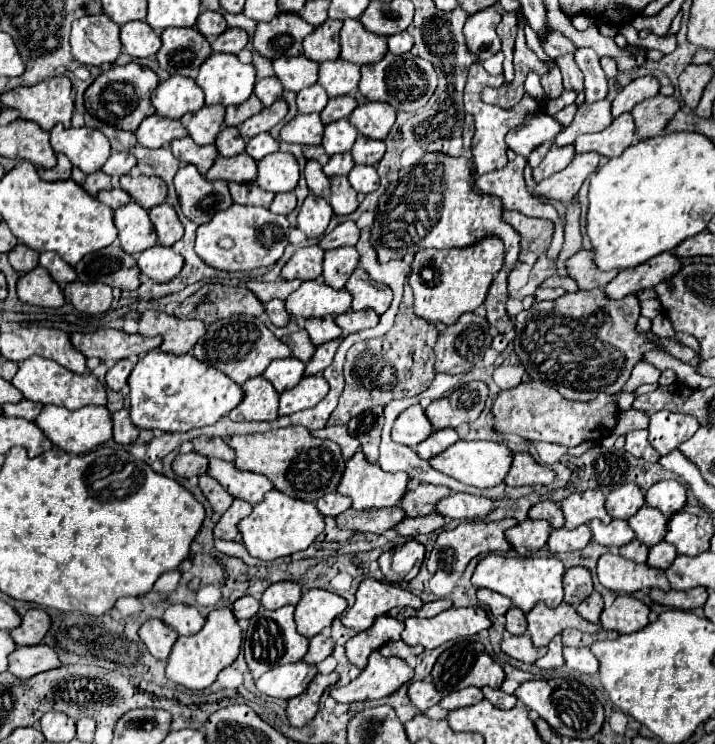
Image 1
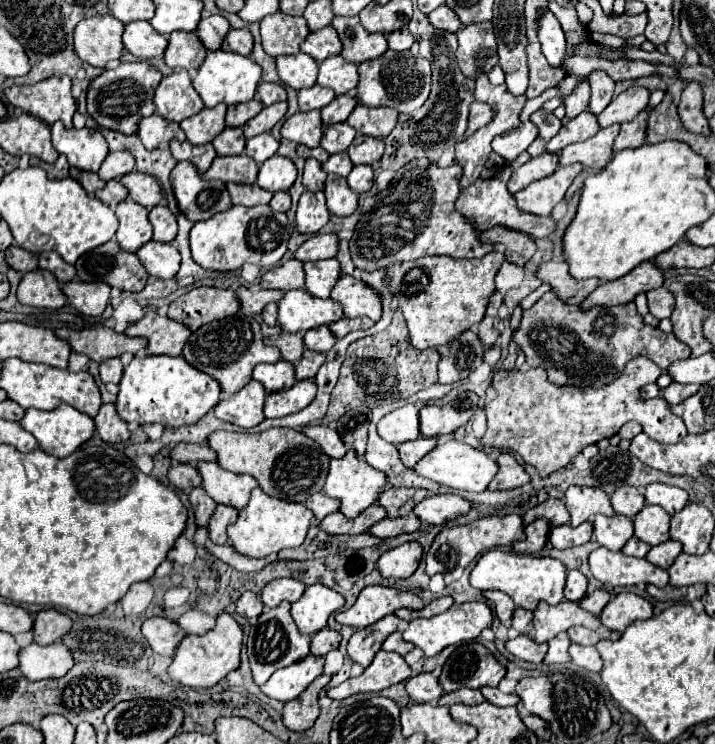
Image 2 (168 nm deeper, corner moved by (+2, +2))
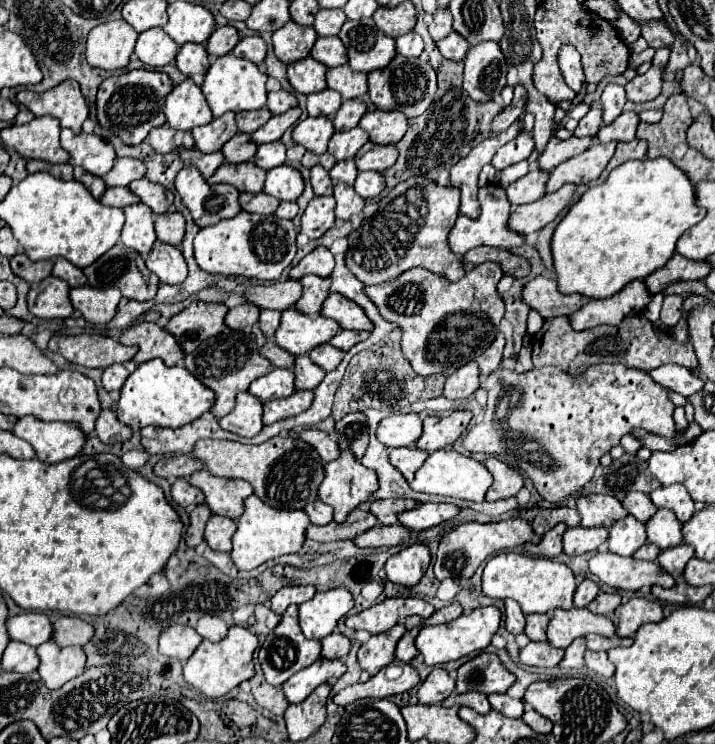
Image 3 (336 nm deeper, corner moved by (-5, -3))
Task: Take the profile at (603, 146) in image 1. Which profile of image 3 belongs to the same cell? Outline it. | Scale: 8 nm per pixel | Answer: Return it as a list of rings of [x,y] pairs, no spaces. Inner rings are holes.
[[[616,141],[608,145],[592,145],[584,153],[560,163],[556,169],[552,169],[550,179],[546,183],[546,191],[552,193],[560,189],[564,183],[588,183],[600,177],[608,161],[612,159],[612,153],[616,149]]]

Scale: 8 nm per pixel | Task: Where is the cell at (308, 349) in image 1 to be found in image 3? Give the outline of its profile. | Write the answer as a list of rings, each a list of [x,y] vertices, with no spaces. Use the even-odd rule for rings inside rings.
[[[268,341],[268,343],[260,349],[260,353],[262,353],[266,359],[270,359],[270,361],[274,363],[274,367],[284,367],[284,369],[292,369],[294,359],[296,359],[296,357],[292,357],[292,353],[284,353],[284,349],[280,349],[274,341]]]

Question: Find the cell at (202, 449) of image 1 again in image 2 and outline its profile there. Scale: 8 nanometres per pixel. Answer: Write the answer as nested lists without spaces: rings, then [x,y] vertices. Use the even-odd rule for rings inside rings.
[[[177,444],[171,450],[171,460],[181,462],[181,464],[191,464],[191,462],[199,462],[199,460],[209,460],[213,462],[217,456],[215,452],[207,446],[207,444]]]

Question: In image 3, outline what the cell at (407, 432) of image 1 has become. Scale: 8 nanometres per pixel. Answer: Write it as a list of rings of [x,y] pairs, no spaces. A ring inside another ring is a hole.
[[[418,413],[390,415],[378,425],[378,441],[386,447],[414,447],[422,433],[422,419]]]

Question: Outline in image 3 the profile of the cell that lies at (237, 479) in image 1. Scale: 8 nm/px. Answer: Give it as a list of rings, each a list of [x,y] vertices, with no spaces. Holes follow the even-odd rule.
[[[200,469],[190,475],[190,483],[204,491],[206,505],[212,513],[226,515],[230,519],[238,519],[244,513],[244,499],[254,493],[252,485],[242,479],[224,479],[208,473],[208,469]]]

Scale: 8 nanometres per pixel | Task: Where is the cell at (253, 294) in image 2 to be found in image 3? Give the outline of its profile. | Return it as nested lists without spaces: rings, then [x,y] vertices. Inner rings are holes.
[[[244,301],[242,305],[234,307],[228,311],[226,315],[226,325],[230,329],[244,329],[248,325],[254,325],[260,319],[260,309],[256,309],[256,305],[248,305],[248,301]]]

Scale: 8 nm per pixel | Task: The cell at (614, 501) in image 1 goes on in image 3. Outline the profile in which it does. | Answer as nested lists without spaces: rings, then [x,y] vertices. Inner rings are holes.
[[[632,491],[632,493],[628,493],[628,497],[624,497],[622,505],[630,515],[634,515],[642,523],[646,523],[656,513],[656,507],[652,505],[652,499],[646,493]]]

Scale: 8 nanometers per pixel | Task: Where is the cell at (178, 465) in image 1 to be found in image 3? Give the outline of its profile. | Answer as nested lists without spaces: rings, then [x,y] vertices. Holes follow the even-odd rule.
[[[176,479],[172,483],[172,499],[182,507],[190,507],[204,503],[204,493],[194,485],[188,485],[188,479]]]

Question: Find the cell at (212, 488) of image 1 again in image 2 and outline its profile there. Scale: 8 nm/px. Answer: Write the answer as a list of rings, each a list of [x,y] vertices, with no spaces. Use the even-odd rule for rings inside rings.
[[[193,488],[191,494],[189,494],[189,502],[193,506],[193,512],[195,512],[195,524],[197,528],[205,528],[211,514],[215,512],[217,504],[205,494],[203,488]]]

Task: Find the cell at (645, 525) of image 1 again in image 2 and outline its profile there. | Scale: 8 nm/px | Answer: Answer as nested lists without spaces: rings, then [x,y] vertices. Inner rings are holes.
[[[645,506],[635,518],[635,536],[651,546],[669,540],[671,516],[661,506]]]

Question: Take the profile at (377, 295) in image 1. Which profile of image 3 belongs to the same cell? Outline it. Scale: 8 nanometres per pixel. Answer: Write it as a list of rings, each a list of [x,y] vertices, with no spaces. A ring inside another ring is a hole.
[[[340,293],[328,295],[328,299],[322,305],[320,315],[336,319],[342,329],[368,329],[368,331],[374,329],[374,323],[368,319],[364,309],[360,305],[356,305],[354,301],[340,297]]]

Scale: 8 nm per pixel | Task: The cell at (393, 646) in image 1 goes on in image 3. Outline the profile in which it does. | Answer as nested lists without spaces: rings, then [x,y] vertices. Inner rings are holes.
[[[414,627],[414,629],[410,629],[410,631],[406,631],[404,633],[404,637],[398,641],[395,649],[395,660],[409,663],[418,655],[418,649],[416,649],[416,645],[414,645],[414,639],[416,639],[416,635],[418,635],[418,627]]]

